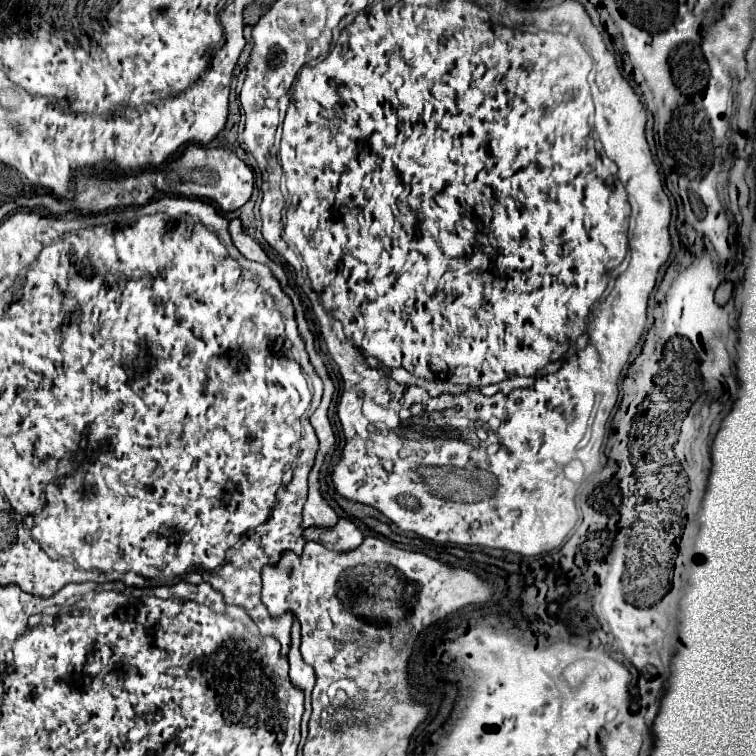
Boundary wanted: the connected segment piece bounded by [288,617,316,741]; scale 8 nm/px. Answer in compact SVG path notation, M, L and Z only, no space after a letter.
M294 617L294 627L290 631L290 653L288 653L288 661L290 661L290 679L296 687L300 687L306 695L306 701L304 701L304 715L302 715L302 741L306 739L306 731L308 731L308 719L310 719L310 693L312 693L312 687L314 687L314 669L310 665L306 665L302 661L302 655L300 655L300 627L298 627L298 621Z

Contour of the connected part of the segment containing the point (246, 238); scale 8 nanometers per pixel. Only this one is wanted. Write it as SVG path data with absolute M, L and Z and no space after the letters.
M232 219L230 221L230 235L232 235L232 241L234 245L238 247L238 251L250 259L250 261L260 261L260 263L268 263L268 257L266 253L260 249L260 245L242 229L242 223L240 219Z

